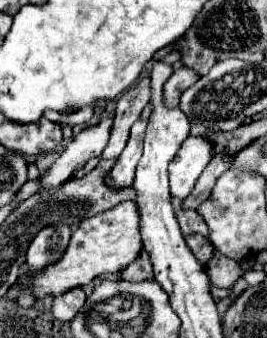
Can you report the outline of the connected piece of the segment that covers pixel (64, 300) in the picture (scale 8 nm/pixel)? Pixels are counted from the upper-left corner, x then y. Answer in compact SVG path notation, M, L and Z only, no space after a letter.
M74 288L70 292L54 296L52 316L60 322L70 322L76 316L76 312L84 306L84 302L86 302L86 294L82 288Z

